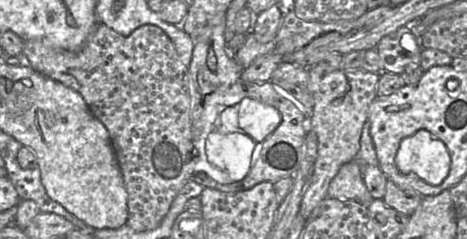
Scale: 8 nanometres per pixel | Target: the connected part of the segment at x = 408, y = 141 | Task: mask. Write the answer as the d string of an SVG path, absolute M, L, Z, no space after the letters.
M425 129L404 138L395 163L403 174L415 174L431 185L441 184L449 174L451 157L446 145Z

